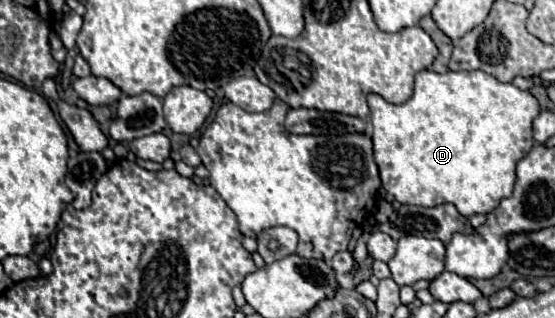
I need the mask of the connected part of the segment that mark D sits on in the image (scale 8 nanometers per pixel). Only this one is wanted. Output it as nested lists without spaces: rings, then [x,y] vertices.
[[[419,71],[415,77],[415,91],[411,95],[409,101],[401,103],[401,105],[393,105],[387,103],[381,95],[369,93],[367,95],[367,103],[371,109],[371,123],[373,123],[373,157],[377,161],[379,173],[381,173],[381,183],[383,187],[403,205],[423,205],[423,207],[437,207],[443,203],[453,203],[457,207],[457,211],[465,217],[475,215],[475,213],[491,213],[501,199],[509,197],[513,193],[513,185],[515,185],[515,165],[519,159],[523,159],[531,147],[533,147],[533,131],[531,131],[531,123],[533,119],[539,115],[539,103],[537,99],[529,93],[523,91],[511,83],[501,83],[495,77],[481,73],[481,71],[447,71],[447,73],[435,73],[435,71]]]

